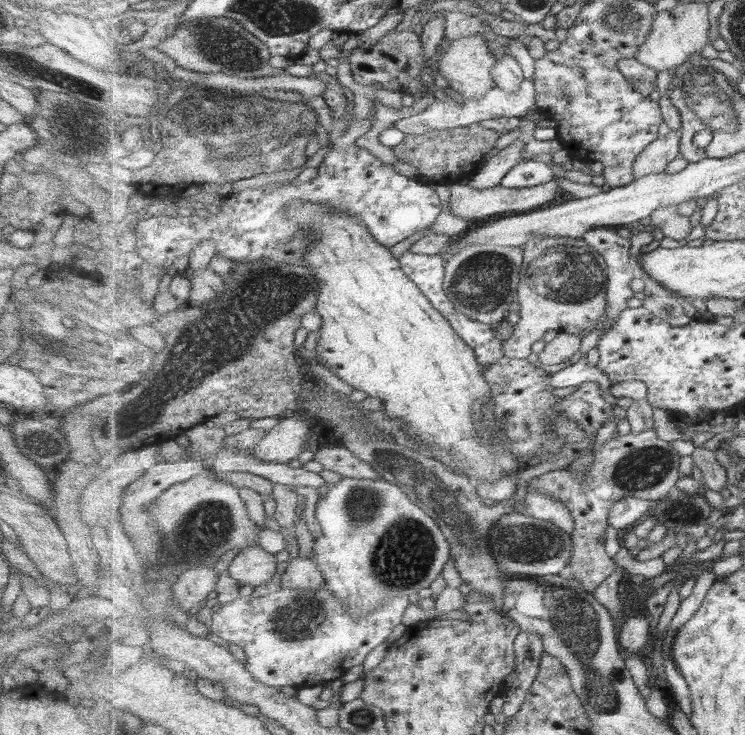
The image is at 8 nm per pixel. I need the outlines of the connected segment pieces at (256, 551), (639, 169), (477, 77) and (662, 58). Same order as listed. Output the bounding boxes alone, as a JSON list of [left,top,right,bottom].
[[227,544,280,587],[634,130,682,180],[437,36,497,99],[636,2,711,72]]

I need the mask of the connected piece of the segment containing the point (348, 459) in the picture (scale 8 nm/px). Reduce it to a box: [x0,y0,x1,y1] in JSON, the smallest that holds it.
[314,444,379,480]

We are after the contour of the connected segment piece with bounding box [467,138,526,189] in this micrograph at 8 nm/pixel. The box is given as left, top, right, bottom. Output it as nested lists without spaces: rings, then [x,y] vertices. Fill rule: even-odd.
[[[515,139],[510,145],[483,162],[475,171],[475,174],[467,180],[467,182],[477,189],[493,188],[502,184],[507,174],[525,160],[523,151],[526,150],[525,140]]]

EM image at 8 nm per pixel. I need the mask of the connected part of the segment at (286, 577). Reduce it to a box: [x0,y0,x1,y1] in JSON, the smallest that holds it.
[281,554,327,591]

